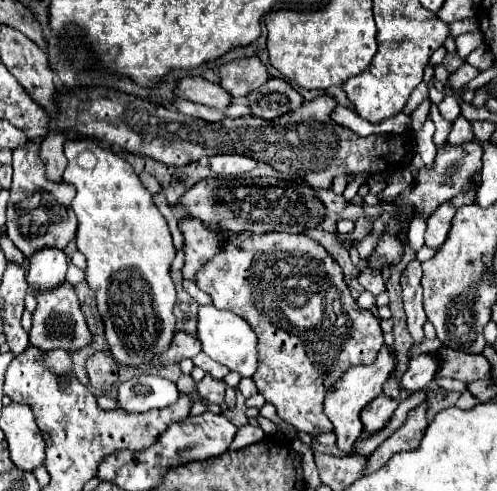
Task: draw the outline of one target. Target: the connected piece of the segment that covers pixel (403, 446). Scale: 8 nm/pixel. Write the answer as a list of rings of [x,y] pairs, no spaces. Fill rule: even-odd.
[[[421,403],[419,407],[409,411],[407,421],[371,453],[365,475],[381,469],[391,459],[391,455],[395,455],[399,451],[411,451],[411,449],[419,447],[419,443],[423,439],[423,433],[425,433],[425,427],[427,427],[425,413],[427,413],[425,403]]]

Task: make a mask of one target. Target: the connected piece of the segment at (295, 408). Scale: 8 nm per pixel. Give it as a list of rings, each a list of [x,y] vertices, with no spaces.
[[[233,235],[233,243],[229,243],[221,255],[215,255],[215,259],[205,263],[205,267],[197,271],[195,281],[199,289],[211,295],[217,309],[233,311],[235,315],[243,317],[253,331],[257,331],[261,359],[253,381],[267,403],[277,407],[279,417],[291,423],[297,431],[313,437],[333,431],[333,425],[323,411],[325,395],[349,367],[373,363],[379,347],[383,347],[379,319],[353,301],[337,261],[319,243],[305,235]]]

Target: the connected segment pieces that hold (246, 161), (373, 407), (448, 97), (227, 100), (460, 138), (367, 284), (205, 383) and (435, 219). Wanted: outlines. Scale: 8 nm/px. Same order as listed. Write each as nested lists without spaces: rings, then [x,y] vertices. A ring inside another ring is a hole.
[[[213,155],[209,159],[211,169],[221,177],[239,177],[251,169],[255,169],[257,161],[245,155]]]
[[[379,395],[377,399],[373,399],[373,403],[369,403],[369,407],[365,407],[365,411],[361,411],[363,429],[367,433],[381,431],[389,423],[389,419],[391,419],[393,411],[397,409],[397,405],[399,405],[399,401],[389,399],[385,395]]]
[[[445,85],[445,97],[443,101],[437,105],[439,107],[439,113],[447,119],[447,121],[455,121],[459,117],[459,99],[453,95],[453,87],[451,85]]]
[[[183,77],[175,87],[175,95],[219,111],[225,111],[231,105],[231,95],[221,85],[215,85],[203,77]]]
[[[461,115],[461,123],[453,123],[451,139],[447,139],[447,143],[461,145],[461,143],[467,143],[467,141],[475,141],[475,135],[473,135],[471,123]]]
[[[365,267],[361,273],[359,273],[359,283],[363,285],[363,289],[371,291],[373,295],[379,295],[383,289],[385,289],[385,281],[381,277],[379,271],[371,269],[371,267]]]
[[[205,375],[201,381],[195,383],[195,391],[197,391],[199,399],[203,399],[207,403],[221,405],[223,397],[225,397],[225,383],[213,379],[211,375]]]
[[[475,173],[475,179],[473,179],[473,185],[469,191],[463,191],[465,195],[463,197],[453,197],[451,201],[447,203],[441,203],[441,207],[437,207],[437,211],[433,211],[433,215],[429,217],[427,221],[427,231],[425,231],[425,245],[431,247],[431,249],[439,249],[445,239],[447,239],[447,233],[451,229],[451,219],[457,211],[459,205],[463,203],[473,203],[475,201],[475,195],[477,195],[477,187],[481,185],[481,173]]]

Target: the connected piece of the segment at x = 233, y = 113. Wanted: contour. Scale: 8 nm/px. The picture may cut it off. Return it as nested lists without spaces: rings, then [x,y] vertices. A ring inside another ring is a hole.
[[[239,97],[237,101],[233,101],[233,107],[229,107],[229,109],[225,111],[227,117],[245,117],[245,115],[249,115],[249,113],[251,113],[251,111],[249,111],[247,97]]]

